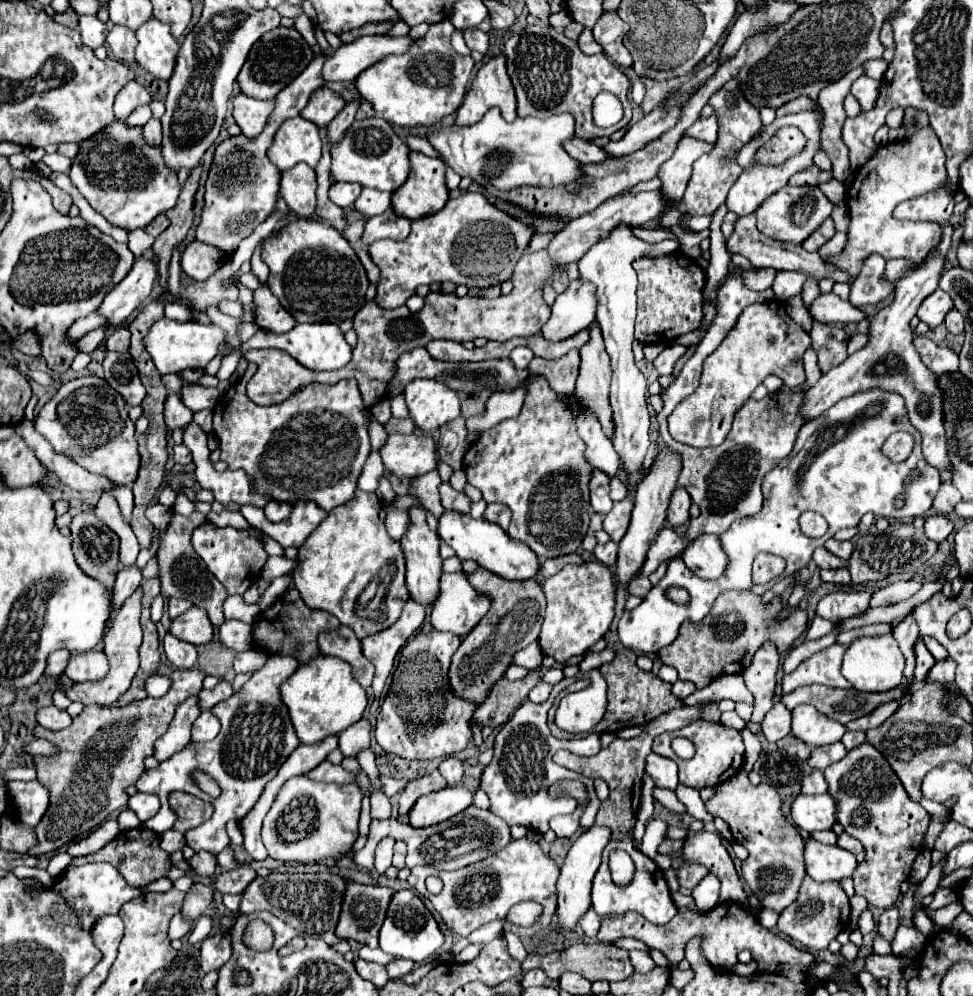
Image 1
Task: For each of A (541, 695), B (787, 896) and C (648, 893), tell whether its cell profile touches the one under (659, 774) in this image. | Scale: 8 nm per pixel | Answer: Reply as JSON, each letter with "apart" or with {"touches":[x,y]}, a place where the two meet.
{"A":"apart","B":"apart","C":"apart"}

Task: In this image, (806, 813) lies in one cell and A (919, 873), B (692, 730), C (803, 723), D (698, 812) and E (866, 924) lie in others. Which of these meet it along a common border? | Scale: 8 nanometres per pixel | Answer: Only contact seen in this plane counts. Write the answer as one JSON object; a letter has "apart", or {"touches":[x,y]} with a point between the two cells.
{"A":"apart","B":"apart","C":"apart","D":"apart","E":"apart"}

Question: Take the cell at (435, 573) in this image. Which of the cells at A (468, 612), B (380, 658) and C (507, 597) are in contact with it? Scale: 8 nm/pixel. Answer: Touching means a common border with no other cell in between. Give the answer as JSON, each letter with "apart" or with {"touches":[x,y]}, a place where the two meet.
{"A":{"touches":[439,589]},"B":{"touches":[417,601]},"C":"apart"}

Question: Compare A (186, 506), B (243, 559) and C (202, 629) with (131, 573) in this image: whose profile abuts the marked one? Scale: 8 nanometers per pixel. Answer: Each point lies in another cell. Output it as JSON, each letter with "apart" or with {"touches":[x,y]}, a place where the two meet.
{"A":"apart","B":"apart","C":"apart"}

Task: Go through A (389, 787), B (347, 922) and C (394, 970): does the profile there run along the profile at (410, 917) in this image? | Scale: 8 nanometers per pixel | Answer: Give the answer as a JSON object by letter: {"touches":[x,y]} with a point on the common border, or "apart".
{"A":"apart","B":{"touches":[383,919]},"C":{"touches":[405,958]}}

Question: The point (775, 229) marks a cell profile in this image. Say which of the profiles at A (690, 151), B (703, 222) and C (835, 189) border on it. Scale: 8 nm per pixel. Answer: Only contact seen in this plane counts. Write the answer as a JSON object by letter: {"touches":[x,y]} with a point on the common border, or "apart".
{"A":"apart","B":"apart","C":{"touches":[826,195]}}

